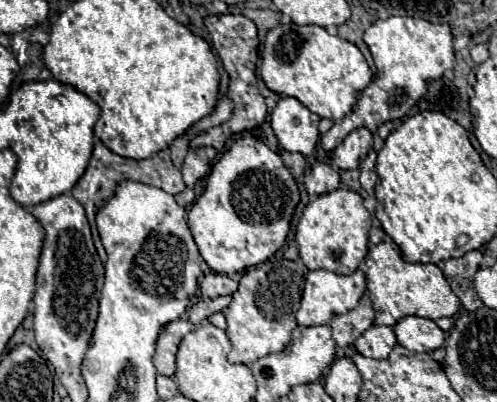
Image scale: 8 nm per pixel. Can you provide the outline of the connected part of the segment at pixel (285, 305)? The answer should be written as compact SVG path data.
M272 256L270 260L248 268L242 278L238 290L232 294L232 302L224 310L224 316L228 320L228 338L232 342L232 350L228 354L228 360L232 364L252 364L258 358L282 352L288 342L292 330L298 326L294 316L294 306L298 310L300 298L304 290L304 270L300 264Z

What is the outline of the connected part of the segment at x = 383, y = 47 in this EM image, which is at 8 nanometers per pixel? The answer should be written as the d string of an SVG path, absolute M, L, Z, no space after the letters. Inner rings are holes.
M392 16L386 20L376 20L366 32L364 42L368 44L374 64L376 76L372 84L360 92L356 110L342 118L342 122L334 122L334 126L322 134L320 144L326 152L332 152L352 130L360 126L368 126L368 130L376 132L382 122L400 122L408 110L424 96L428 84L438 80L446 70L454 68L454 36L448 24L434 24L424 18L412 16Z

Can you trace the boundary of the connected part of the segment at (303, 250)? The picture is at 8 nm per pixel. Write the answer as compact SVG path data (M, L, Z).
M336 188L328 194L320 194L306 206L296 226L300 258L310 270L326 268L336 274L352 274L368 252L368 232L370 212L364 208L364 200L358 192Z

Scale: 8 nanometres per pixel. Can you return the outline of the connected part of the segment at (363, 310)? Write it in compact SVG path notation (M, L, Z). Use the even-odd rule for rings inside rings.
M364 294L356 308L352 308L346 314L336 314L330 320L330 328L334 334L334 340L340 348L348 348L354 344L354 340L366 332L374 324L374 308L370 298Z

